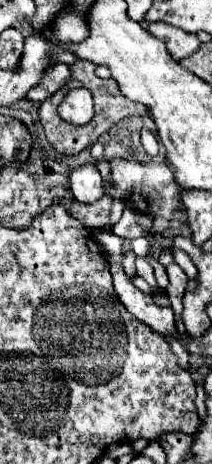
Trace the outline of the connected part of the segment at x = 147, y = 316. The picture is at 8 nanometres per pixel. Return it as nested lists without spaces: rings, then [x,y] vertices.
[[[110,265],[110,273],[114,277],[114,289],[124,303],[124,307],[150,329],[160,333],[162,337],[178,339],[178,329],[174,323],[174,313],[170,307],[158,307],[148,293],[142,293],[130,283],[130,277],[124,273],[120,265]]]

